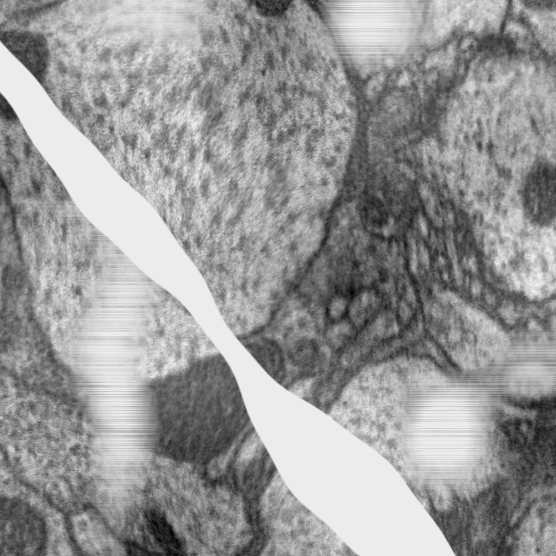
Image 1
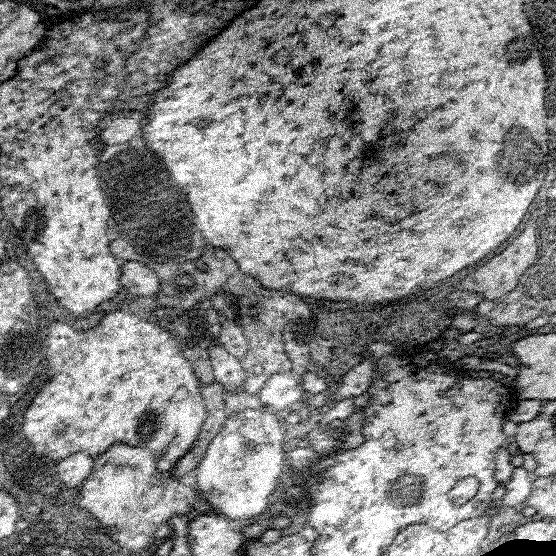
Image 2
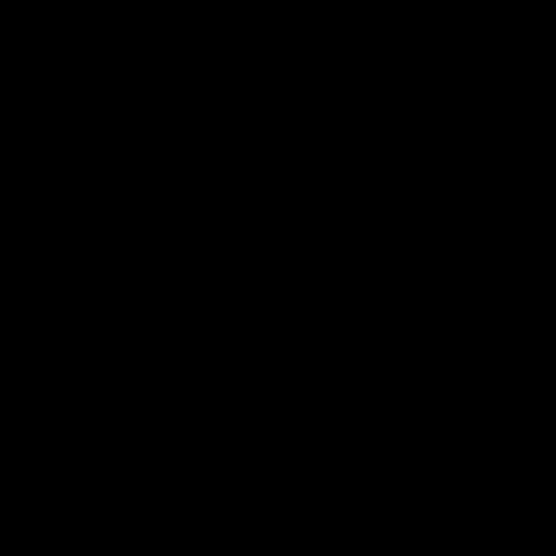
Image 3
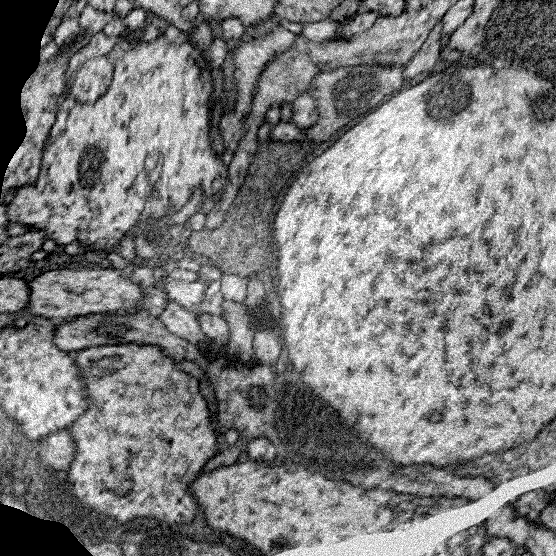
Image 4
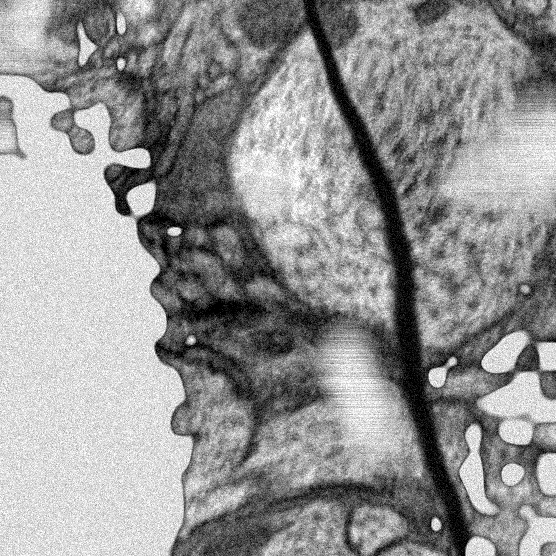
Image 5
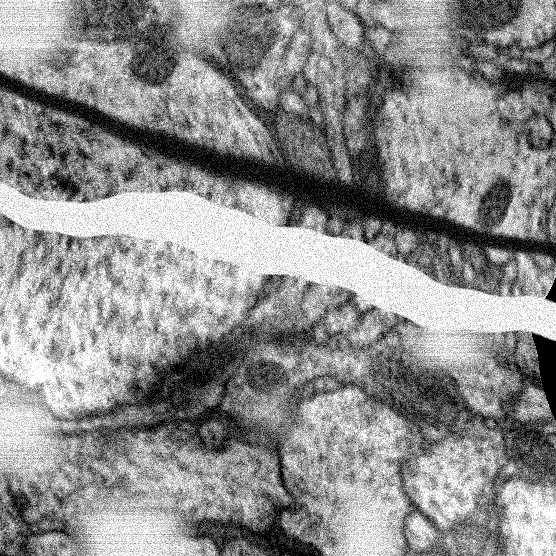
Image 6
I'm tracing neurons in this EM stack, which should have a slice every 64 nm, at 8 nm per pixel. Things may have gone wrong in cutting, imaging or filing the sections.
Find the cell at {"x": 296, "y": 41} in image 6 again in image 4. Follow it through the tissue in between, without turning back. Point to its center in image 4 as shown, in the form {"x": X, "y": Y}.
{"x": 304, "y": 115}

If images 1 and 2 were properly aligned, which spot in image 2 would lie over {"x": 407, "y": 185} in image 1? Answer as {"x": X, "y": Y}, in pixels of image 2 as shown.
{"x": 346, "y": 359}

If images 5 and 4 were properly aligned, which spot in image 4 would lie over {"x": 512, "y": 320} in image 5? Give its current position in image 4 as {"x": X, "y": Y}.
{"x": 528, "y": 450}

